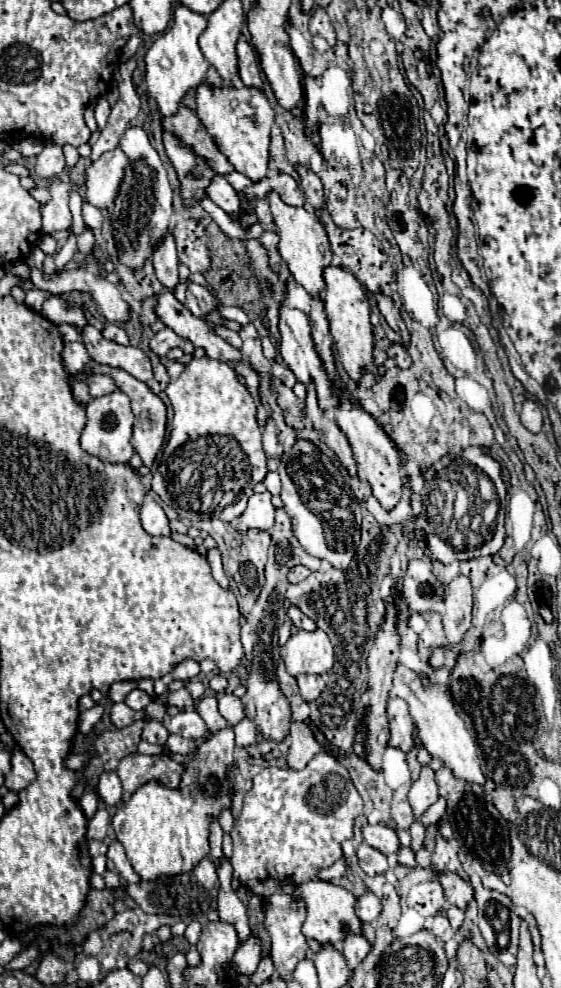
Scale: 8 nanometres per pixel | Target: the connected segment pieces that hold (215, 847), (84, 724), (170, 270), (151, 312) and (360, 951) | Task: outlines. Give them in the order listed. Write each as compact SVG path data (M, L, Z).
M210 820L210 848L212 848L212 852L210 852L210 856L212 856L212 860L216 862L216 866L220 864L220 854L222 854L222 826L220 826L220 822L218 820Z
M96 704L93 708L80 713L79 716L79 731L86 736L90 735L96 723L101 719L104 713L104 708Z
M168 232L166 240L162 240L162 244L158 244L158 248L154 248L154 256L150 258L156 270L158 280L162 282L162 286L174 290L174 286L178 284L178 254L176 254L176 244L174 244L174 236Z
M152 296L150 300L146 300L146 302L142 304L142 314L140 314L140 322L142 322L144 326L152 326L152 324L154 324L154 322L158 320L158 316L156 316L156 310L154 310L156 302L158 302L158 296Z
M354 934L346 936L344 946L342 946L342 954L344 954L350 970L354 970L368 956L368 952L370 952L370 944L364 936L354 936Z

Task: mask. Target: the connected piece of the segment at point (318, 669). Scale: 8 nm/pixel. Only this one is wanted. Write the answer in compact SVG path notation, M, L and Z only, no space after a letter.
M298 630L294 636L290 636L288 644L284 646L284 664L292 676L298 676L302 672L326 674L326 672L330 672L330 668L334 664L334 646L332 646L330 638L326 636L326 632L322 632L322 630L314 630L314 632Z

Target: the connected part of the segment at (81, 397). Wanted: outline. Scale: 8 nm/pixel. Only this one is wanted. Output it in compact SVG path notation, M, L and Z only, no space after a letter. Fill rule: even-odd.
M86 372L76 374L76 376L74 376L74 388L72 388L74 400L76 400L78 404L82 404L82 406L86 406L86 404L92 400L92 396L88 394L88 388L86 388L86 378L88 378Z

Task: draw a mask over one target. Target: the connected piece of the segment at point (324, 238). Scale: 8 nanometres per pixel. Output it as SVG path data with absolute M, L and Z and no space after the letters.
M268 192L266 198L268 198L268 204L270 204L270 212L274 216L274 224L278 226L278 234L280 234L280 242L278 242L280 256L288 264L296 282L302 284L312 296L320 296L320 290L324 286L322 272L332 260L332 250L330 250L330 242L328 242L328 234L324 230L324 226L308 210L284 204L280 200L278 192Z

